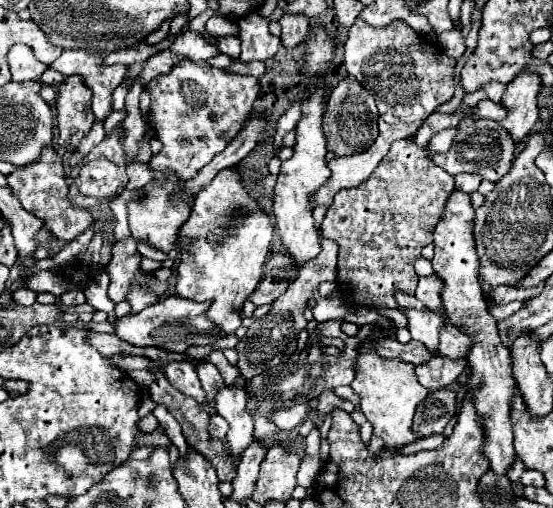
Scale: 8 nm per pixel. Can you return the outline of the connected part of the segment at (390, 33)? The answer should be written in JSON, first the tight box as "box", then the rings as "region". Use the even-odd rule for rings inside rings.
{"box":[314,19,456,205],"region":[[[362,19],[348,31],[348,39],[344,43],[344,65],[348,75],[352,75],[358,83],[368,89],[378,105],[378,129],[380,135],[374,145],[362,153],[336,157],[328,163],[332,175],[320,191],[314,195],[314,205],[330,205],[334,195],[342,189],[358,187],[364,183],[372,171],[378,167],[380,159],[388,153],[388,147],[396,139],[410,139],[422,125],[422,121],[442,103],[450,101],[456,91],[454,83],[454,67],[456,59],[450,59],[436,43],[424,39],[406,23],[396,21],[386,27],[372,27]]]}

